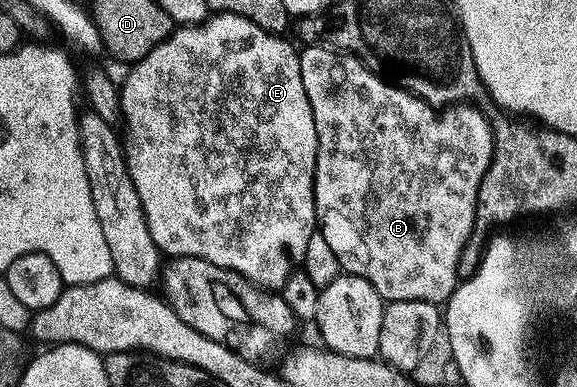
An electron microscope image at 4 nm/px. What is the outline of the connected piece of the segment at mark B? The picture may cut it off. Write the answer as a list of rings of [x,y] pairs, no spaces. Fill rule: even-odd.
[[[329,46],[310,48],[301,53],[304,90],[308,90],[308,102],[312,102],[312,114],[316,118],[318,135],[318,161],[316,162],[316,210],[320,235],[336,254],[343,273],[359,276],[369,282],[382,299],[396,302],[428,302],[445,306],[454,296],[460,283],[458,267],[462,264],[462,251],[478,224],[478,195],[480,186],[494,161],[494,126],[478,106],[451,106],[445,110],[425,104],[418,96],[405,92],[397,83],[370,72],[355,56],[345,55]]]

